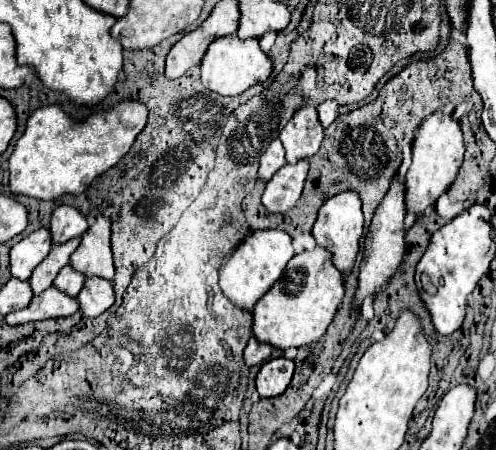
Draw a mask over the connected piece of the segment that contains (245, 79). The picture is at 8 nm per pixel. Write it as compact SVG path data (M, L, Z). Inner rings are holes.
M228 35L228 37L220 37L210 43L210 47L206 49L206 53L202 57L200 69L202 69L202 83L210 91L214 91L218 95L234 97L256 83L264 83L272 73L272 61L260 49L258 39L244 41L244 39L238 39L236 35Z

